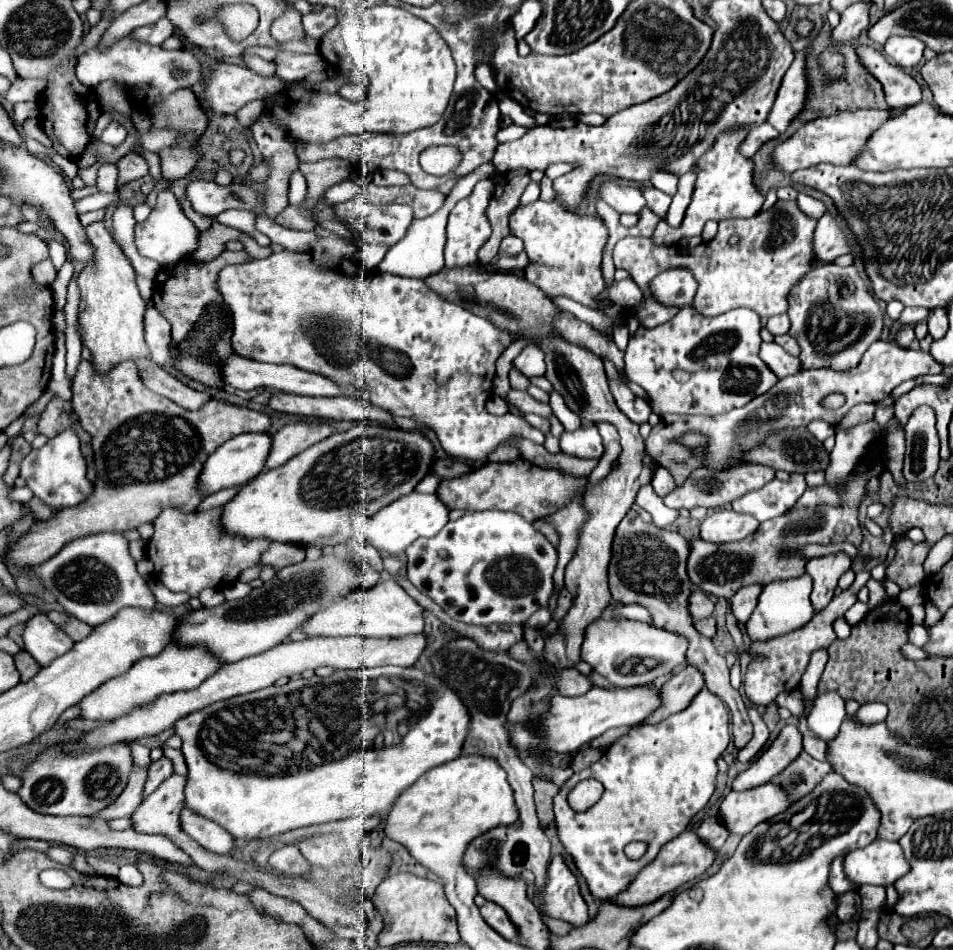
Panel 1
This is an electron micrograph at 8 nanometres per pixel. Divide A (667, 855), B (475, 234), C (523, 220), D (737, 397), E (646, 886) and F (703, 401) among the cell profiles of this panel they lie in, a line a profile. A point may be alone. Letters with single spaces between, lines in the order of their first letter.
A E
B
C
D F

